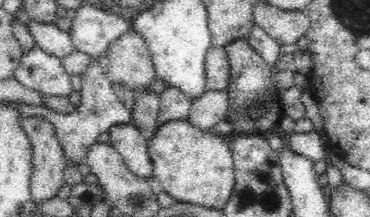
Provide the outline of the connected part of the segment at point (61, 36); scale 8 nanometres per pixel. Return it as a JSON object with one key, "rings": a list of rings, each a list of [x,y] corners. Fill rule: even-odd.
{"rings":[[[30,20],[28,25],[29,31],[40,49],[62,59],[75,51],[70,32],[58,29],[56,23],[48,24],[39,20]]]}

